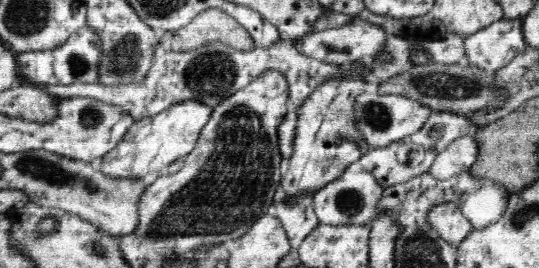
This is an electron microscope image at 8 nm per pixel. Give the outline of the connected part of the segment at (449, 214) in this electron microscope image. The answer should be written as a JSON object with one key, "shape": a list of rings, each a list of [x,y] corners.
{"shape":[[[440,203],[437,207],[434,207],[429,212],[429,226],[438,232],[439,237],[456,248],[465,241],[466,235],[474,229],[455,203]]]}

